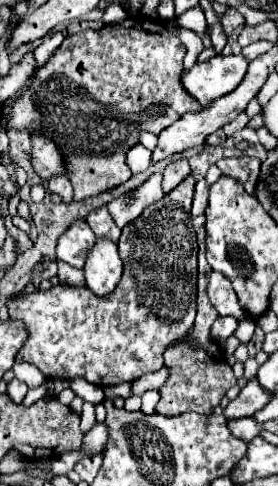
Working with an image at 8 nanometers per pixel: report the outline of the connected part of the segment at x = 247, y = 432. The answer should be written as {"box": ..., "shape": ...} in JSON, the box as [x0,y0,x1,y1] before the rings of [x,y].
{"box":[227,417,261,441],"shape":[[[253,417],[230,420],[227,426],[232,435],[241,437],[241,439],[245,439],[245,441],[251,441],[251,439],[261,431],[261,425],[257,425],[257,421],[253,421]]]}

